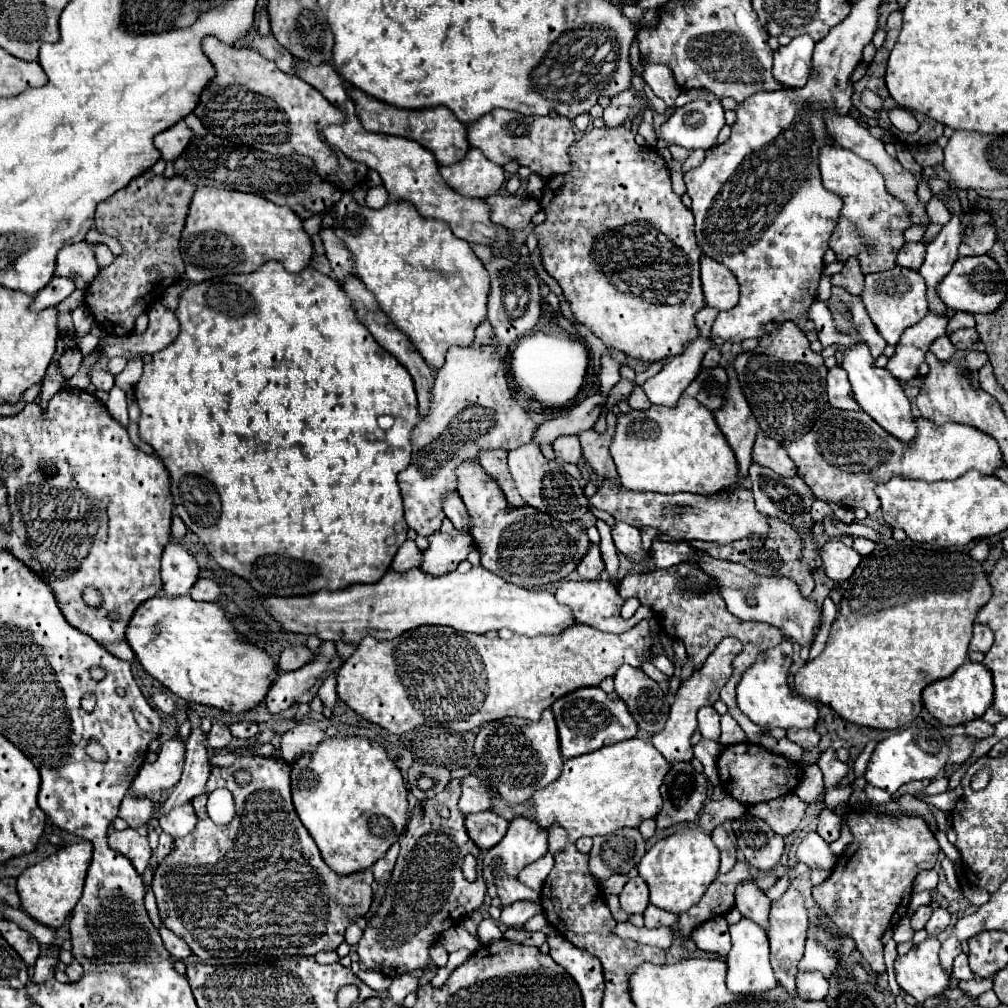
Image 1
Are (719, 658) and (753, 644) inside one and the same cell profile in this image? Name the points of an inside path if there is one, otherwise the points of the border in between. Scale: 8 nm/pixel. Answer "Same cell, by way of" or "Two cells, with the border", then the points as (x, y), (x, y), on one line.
Two cells, with the border (695, 670), (699, 671), (702, 668), (710, 653), (725, 638), (733, 637), (743, 645), (743, 649), (732, 661), (732, 676), (720, 689), (719, 699)

